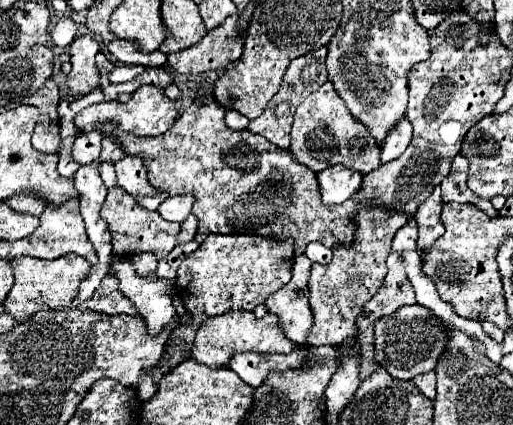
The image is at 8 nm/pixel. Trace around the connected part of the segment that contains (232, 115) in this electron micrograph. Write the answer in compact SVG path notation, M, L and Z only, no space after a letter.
M229 109L227 115L225 115L225 123L227 123L231 129L245 129L247 123L249 123L249 119L247 119L245 115L241 115L239 111Z

